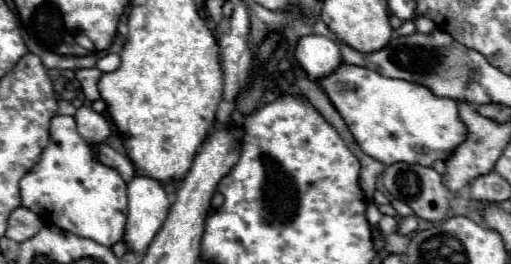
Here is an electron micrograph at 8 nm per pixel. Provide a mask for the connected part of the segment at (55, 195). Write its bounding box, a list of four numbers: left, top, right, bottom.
[20,115,128,247]

